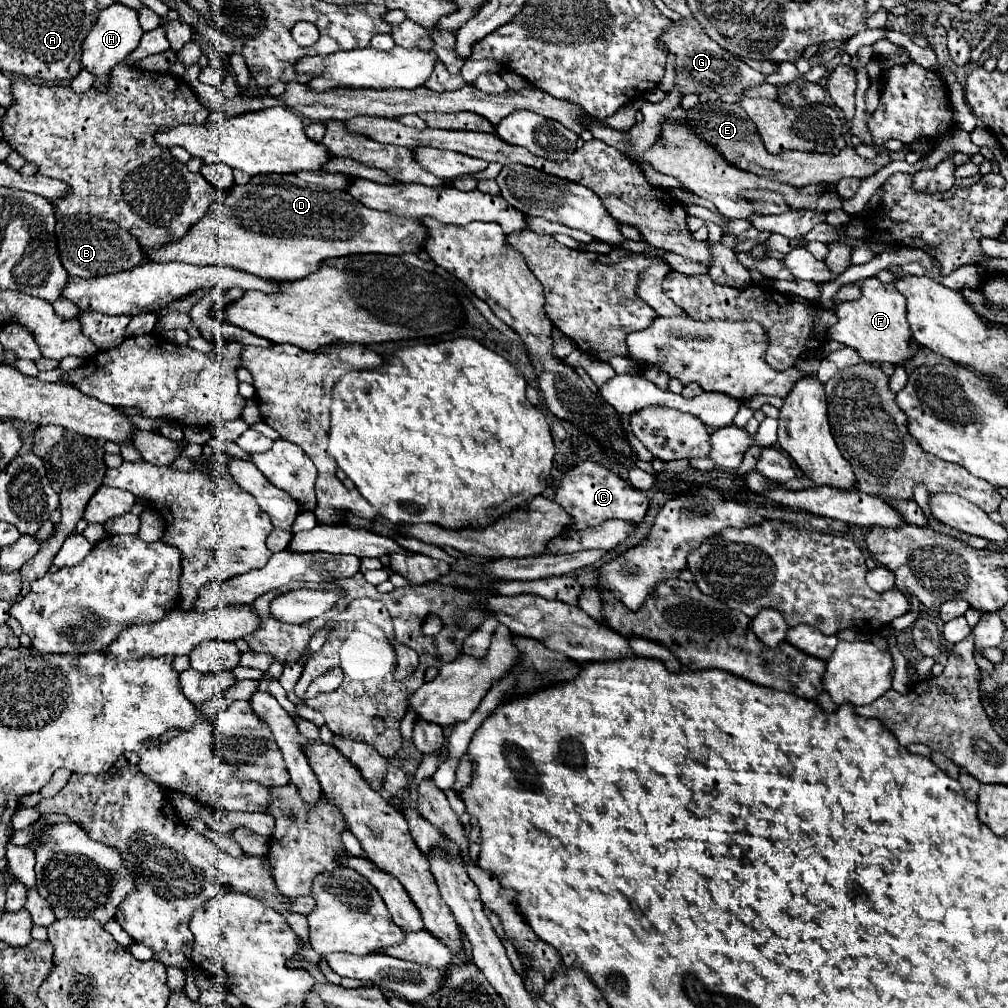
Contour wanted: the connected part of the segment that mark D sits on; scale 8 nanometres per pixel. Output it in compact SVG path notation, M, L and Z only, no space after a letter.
M254 175L246 185L234 185L222 199L214 201L206 215L194 223L182 239L164 243L160 249L142 249L144 261L166 263L182 261L190 265L226 265L238 271L274 281L296 281L318 269L318 263L328 257L344 257L354 253L414 253L422 249L426 229L418 219L396 217L364 207L346 191L330 191L310 185L296 175Z

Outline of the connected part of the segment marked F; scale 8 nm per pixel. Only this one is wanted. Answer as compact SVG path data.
M876 277L862 279L862 295L856 301L836 305L838 323L830 327L830 339L854 347L862 361L888 361L902 363L910 357L908 343L912 339L910 325L906 321L906 299L896 291L894 283L882 283Z

